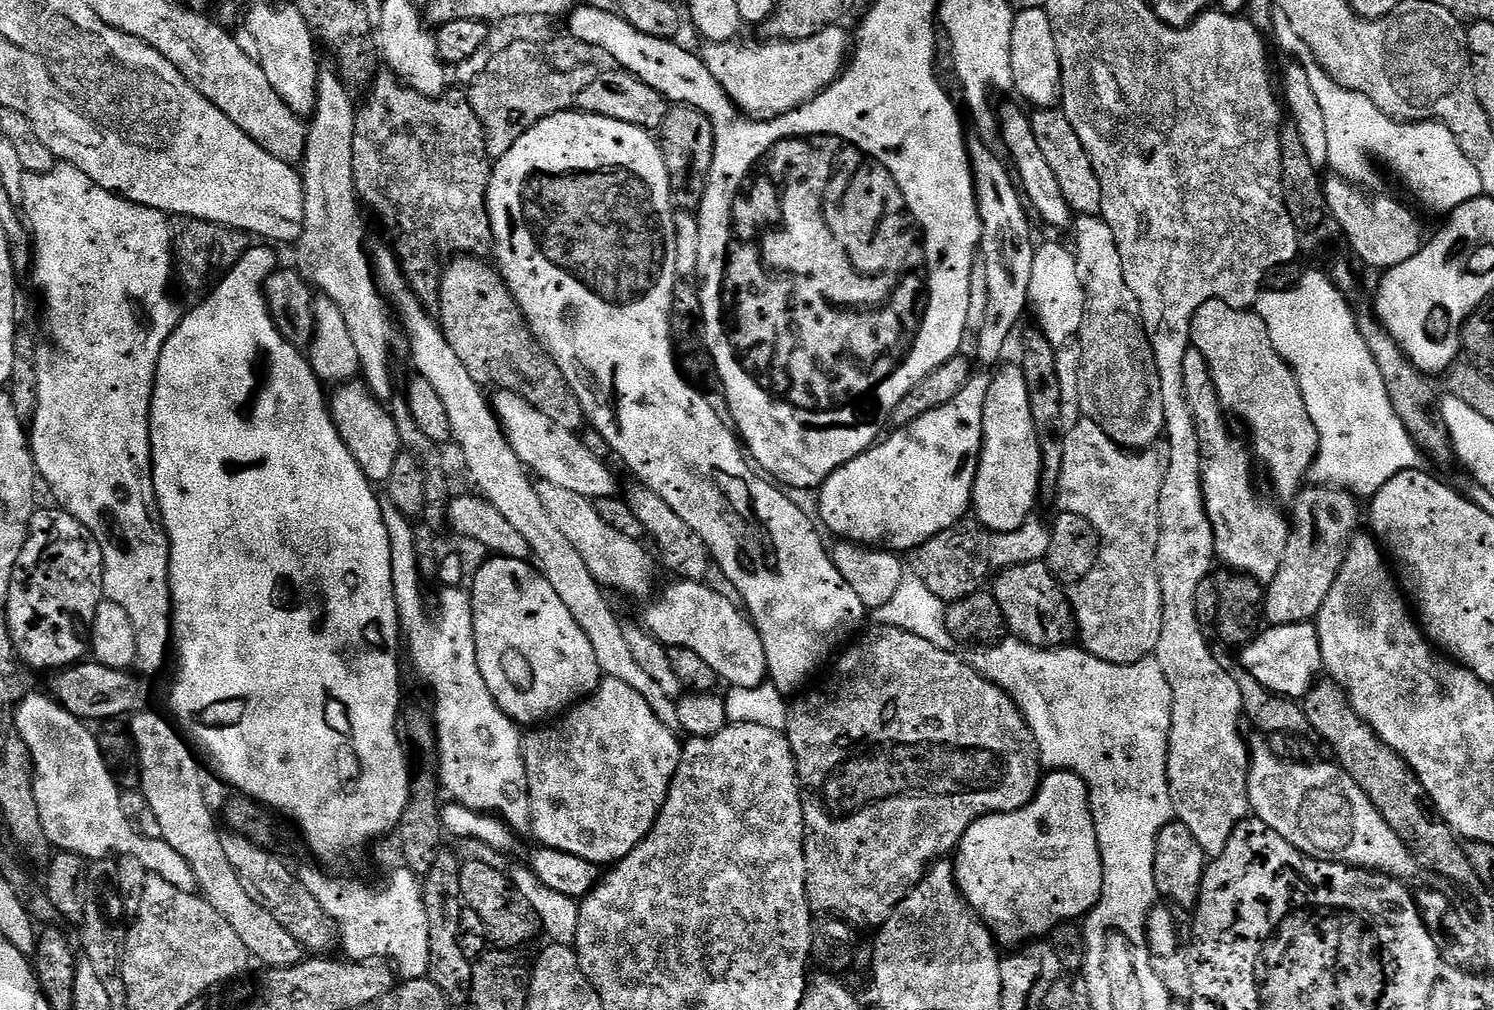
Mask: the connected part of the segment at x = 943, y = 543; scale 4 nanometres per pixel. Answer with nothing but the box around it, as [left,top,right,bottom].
[910,518,994,602]

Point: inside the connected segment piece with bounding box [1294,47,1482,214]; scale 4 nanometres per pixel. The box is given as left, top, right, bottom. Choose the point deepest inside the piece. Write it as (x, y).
(1424, 153)

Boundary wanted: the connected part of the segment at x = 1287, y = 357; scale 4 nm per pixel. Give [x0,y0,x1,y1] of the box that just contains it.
[1254,271,1421,498]

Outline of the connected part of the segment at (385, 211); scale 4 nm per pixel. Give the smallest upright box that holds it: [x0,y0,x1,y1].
[354,70,494,310]

